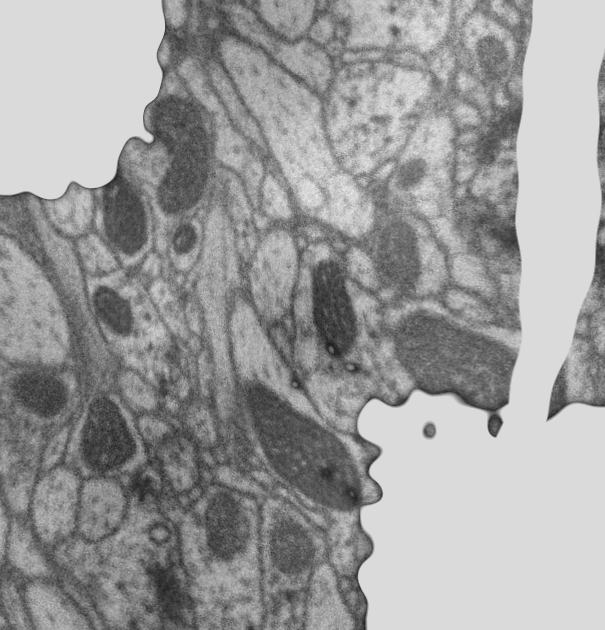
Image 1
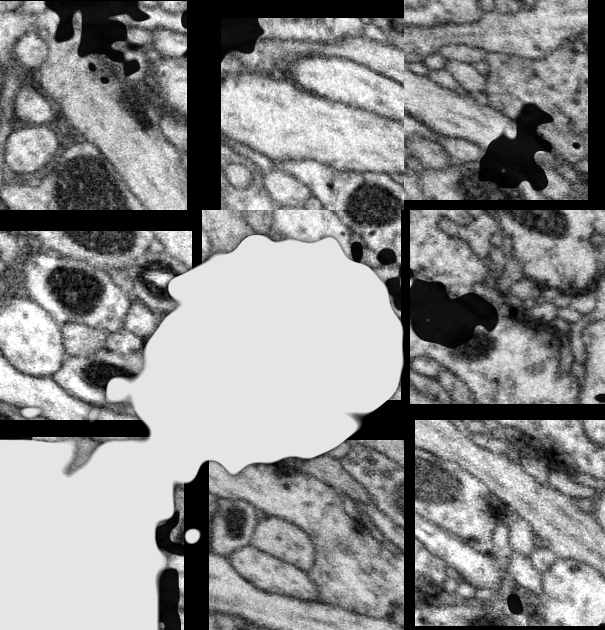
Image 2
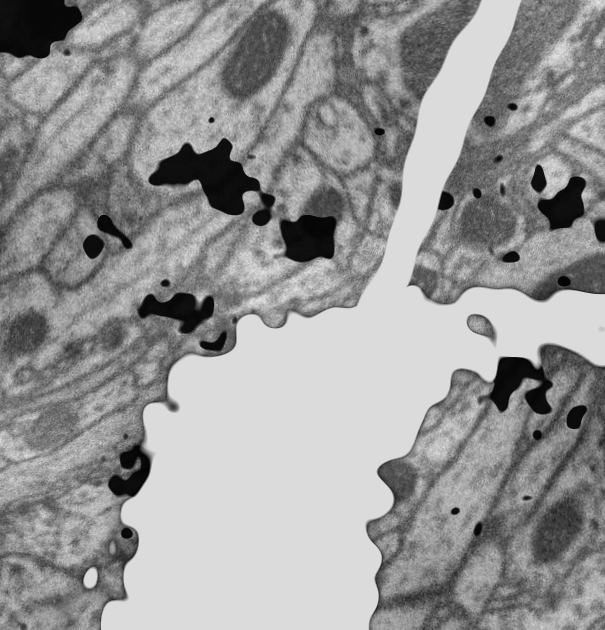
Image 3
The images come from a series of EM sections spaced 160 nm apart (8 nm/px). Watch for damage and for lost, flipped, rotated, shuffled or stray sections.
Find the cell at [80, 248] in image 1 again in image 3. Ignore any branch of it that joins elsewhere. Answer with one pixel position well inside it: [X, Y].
[359, 187]

